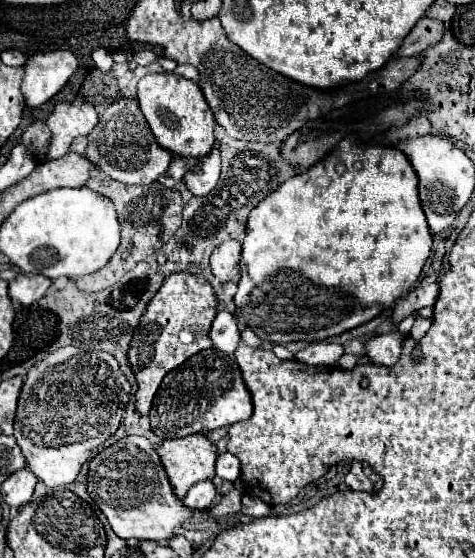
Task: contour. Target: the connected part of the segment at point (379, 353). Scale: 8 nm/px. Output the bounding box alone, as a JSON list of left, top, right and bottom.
[364,331,404,367]

